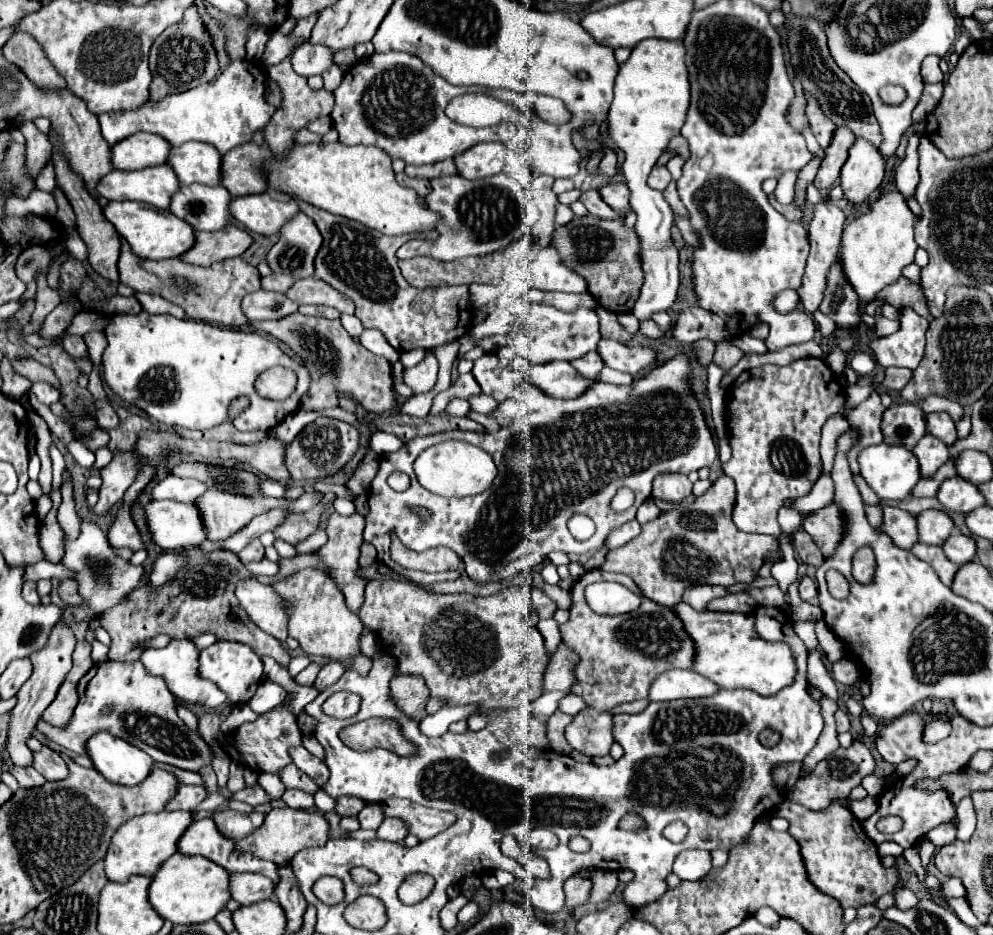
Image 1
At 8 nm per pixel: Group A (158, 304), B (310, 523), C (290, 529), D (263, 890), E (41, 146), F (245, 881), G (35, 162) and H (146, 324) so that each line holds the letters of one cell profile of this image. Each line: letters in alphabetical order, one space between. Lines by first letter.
A
B C
D F
E G
H

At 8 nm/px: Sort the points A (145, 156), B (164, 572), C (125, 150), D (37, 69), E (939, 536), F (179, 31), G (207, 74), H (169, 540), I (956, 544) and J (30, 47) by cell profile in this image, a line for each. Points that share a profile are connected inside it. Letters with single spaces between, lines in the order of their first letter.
A C
B
D J
E
F G
H
I

